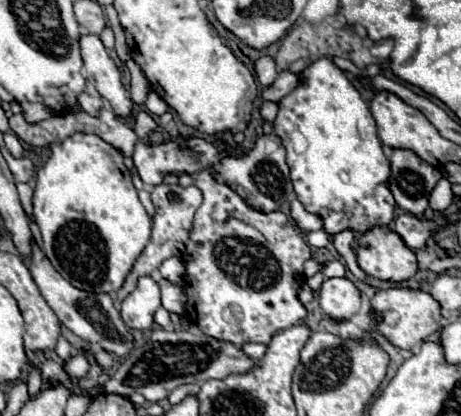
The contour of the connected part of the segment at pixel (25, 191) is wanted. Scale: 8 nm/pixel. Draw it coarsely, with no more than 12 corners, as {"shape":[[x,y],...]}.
{"shape":[[18,183],[26,215],[32,217],[32,187]]}

